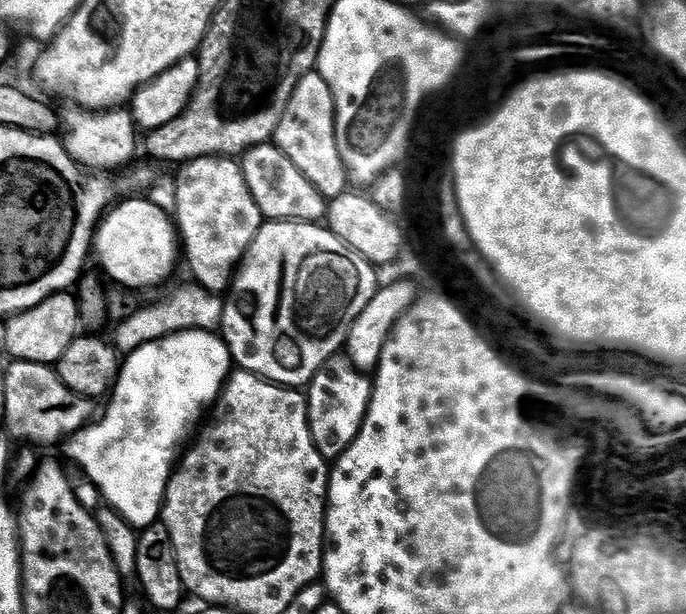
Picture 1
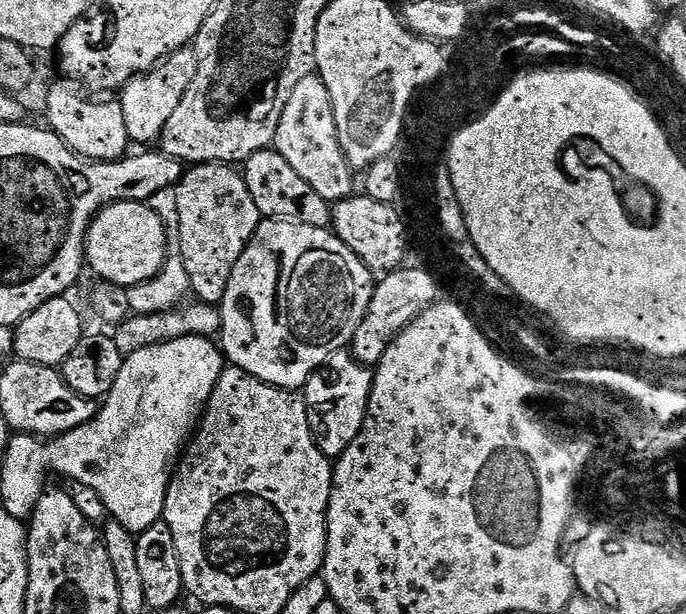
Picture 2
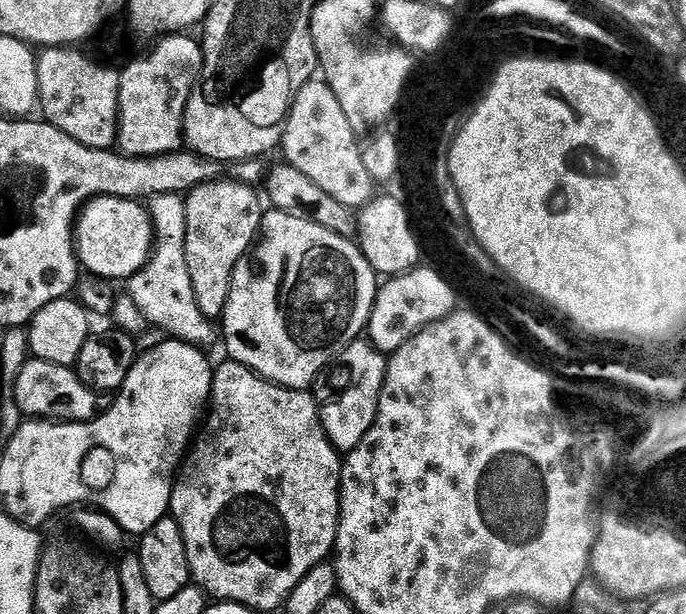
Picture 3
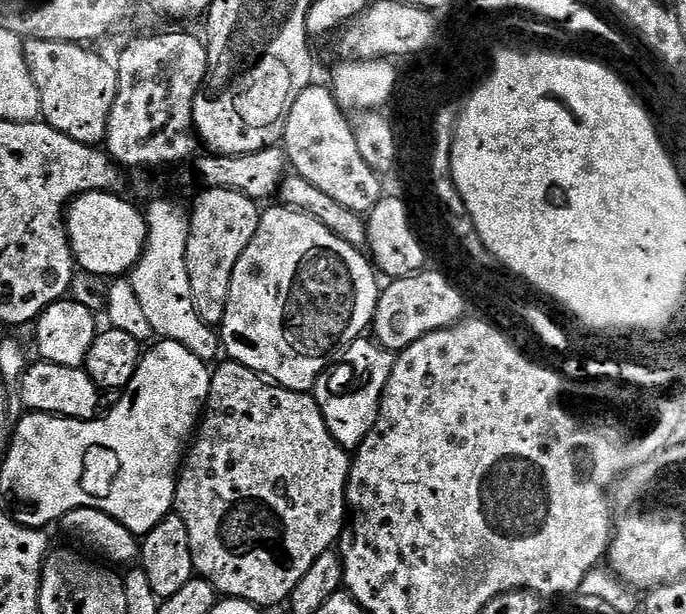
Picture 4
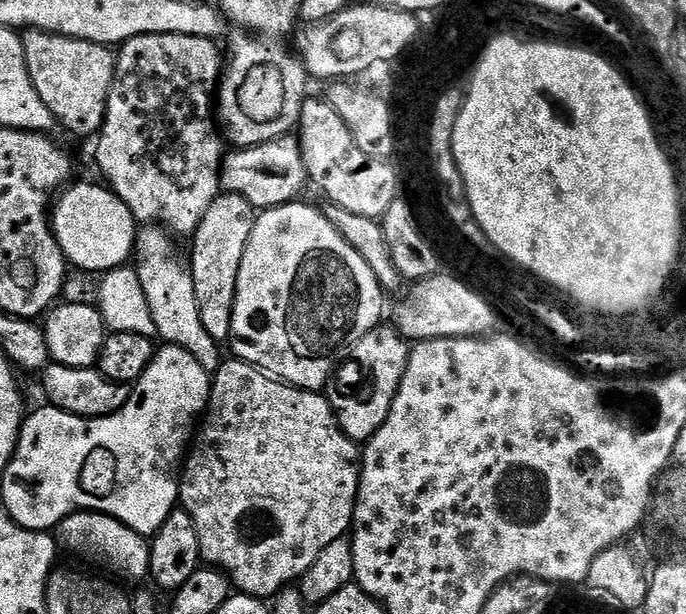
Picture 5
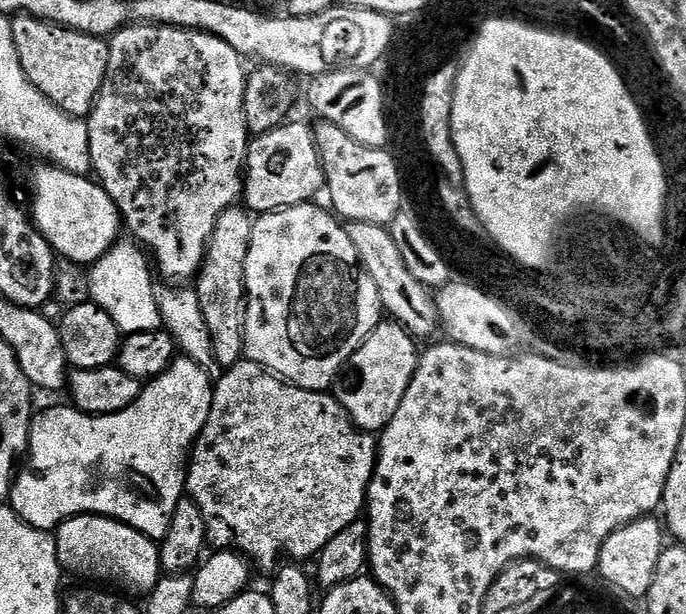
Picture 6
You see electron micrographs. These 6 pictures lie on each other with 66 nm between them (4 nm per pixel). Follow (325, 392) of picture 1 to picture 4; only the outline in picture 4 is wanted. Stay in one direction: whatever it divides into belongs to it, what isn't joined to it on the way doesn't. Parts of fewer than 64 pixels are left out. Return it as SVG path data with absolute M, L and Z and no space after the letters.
M361 338L355 340L348 351L343 353L342 360L345 360L360 375L360 385L353 392L344 392L341 396L323 397L322 407L326 426L332 437L340 443L341 448L355 450L360 447L366 434L374 430L378 422L380 404L383 402L384 391L390 382L394 356L375 339Z

